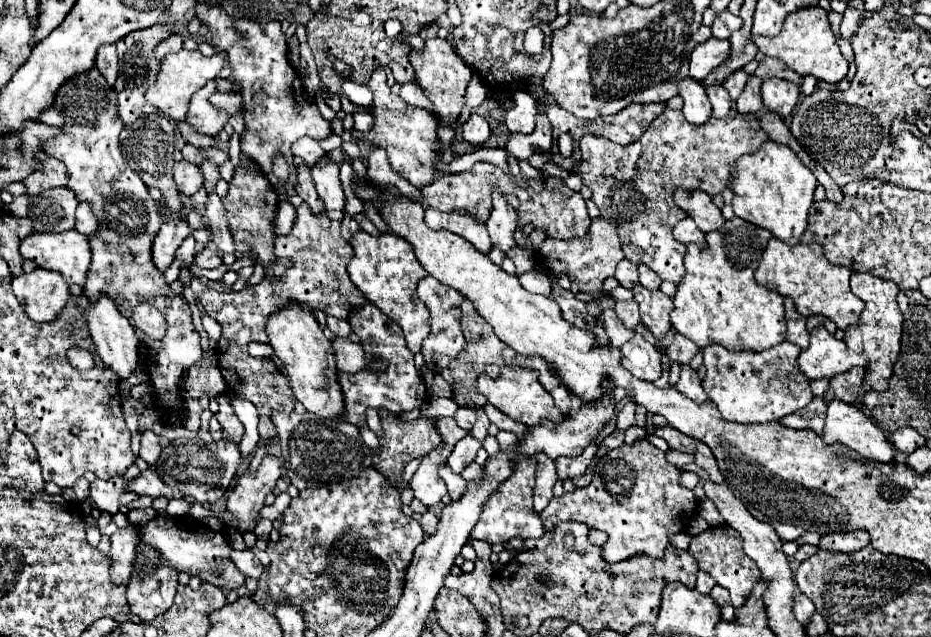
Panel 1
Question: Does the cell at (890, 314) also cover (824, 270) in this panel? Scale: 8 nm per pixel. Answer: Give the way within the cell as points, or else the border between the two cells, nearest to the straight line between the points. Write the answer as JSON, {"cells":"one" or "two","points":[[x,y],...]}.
{"cells":"two","points":[[845,330],[859,323],[860,315],[865,307],[864,301],[851,290],[849,280],[853,272]]}

